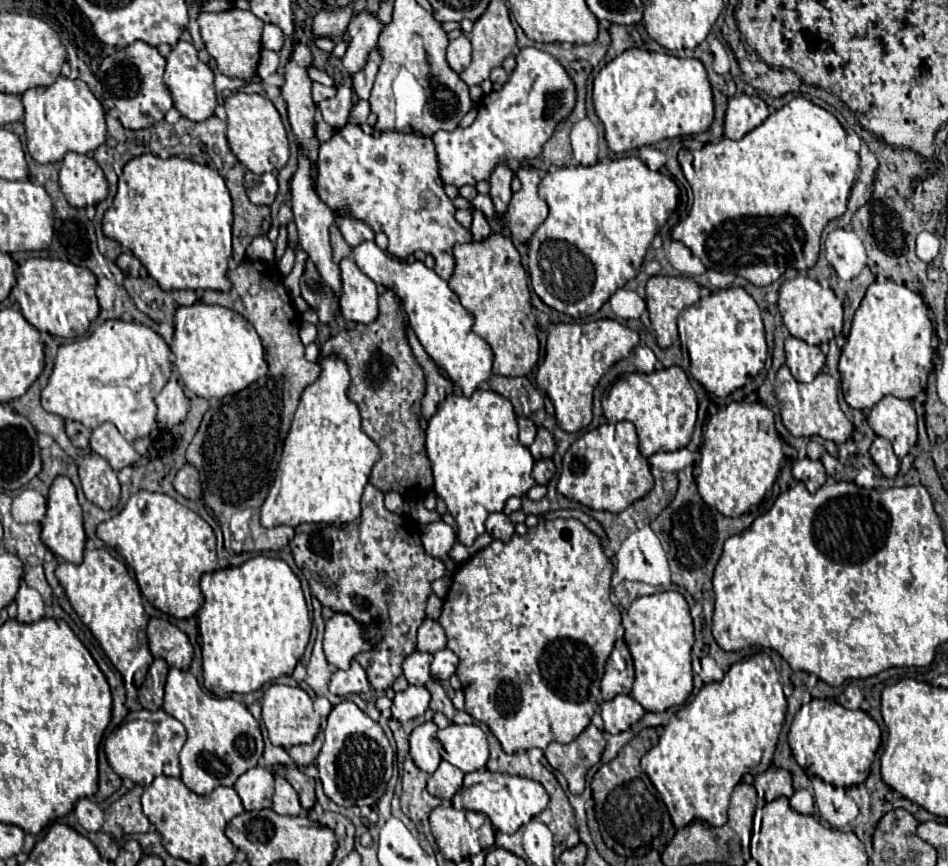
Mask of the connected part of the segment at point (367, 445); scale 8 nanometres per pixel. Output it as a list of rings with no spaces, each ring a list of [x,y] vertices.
[[[330,356],[330,360],[322,362],[320,378],[304,388],[300,396],[300,404],[292,418],[292,426],[284,440],[284,450],[276,470],[274,484],[264,504],[260,506],[260,524],[264,528],[274,528],[280,524],[298,526],[304,522],[348,524],[360,516],[362,490],[368,484],[372,466],[380,458],[380,450],[360,428],[358,406],[346,396],[348,384],[350,384],[350,374],[346,364],[338,356]]]

